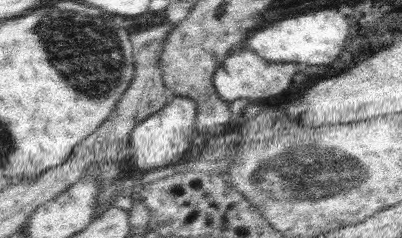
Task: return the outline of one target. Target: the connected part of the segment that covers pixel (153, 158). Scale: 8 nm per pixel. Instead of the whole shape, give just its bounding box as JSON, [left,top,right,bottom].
[129,96,196,172]

